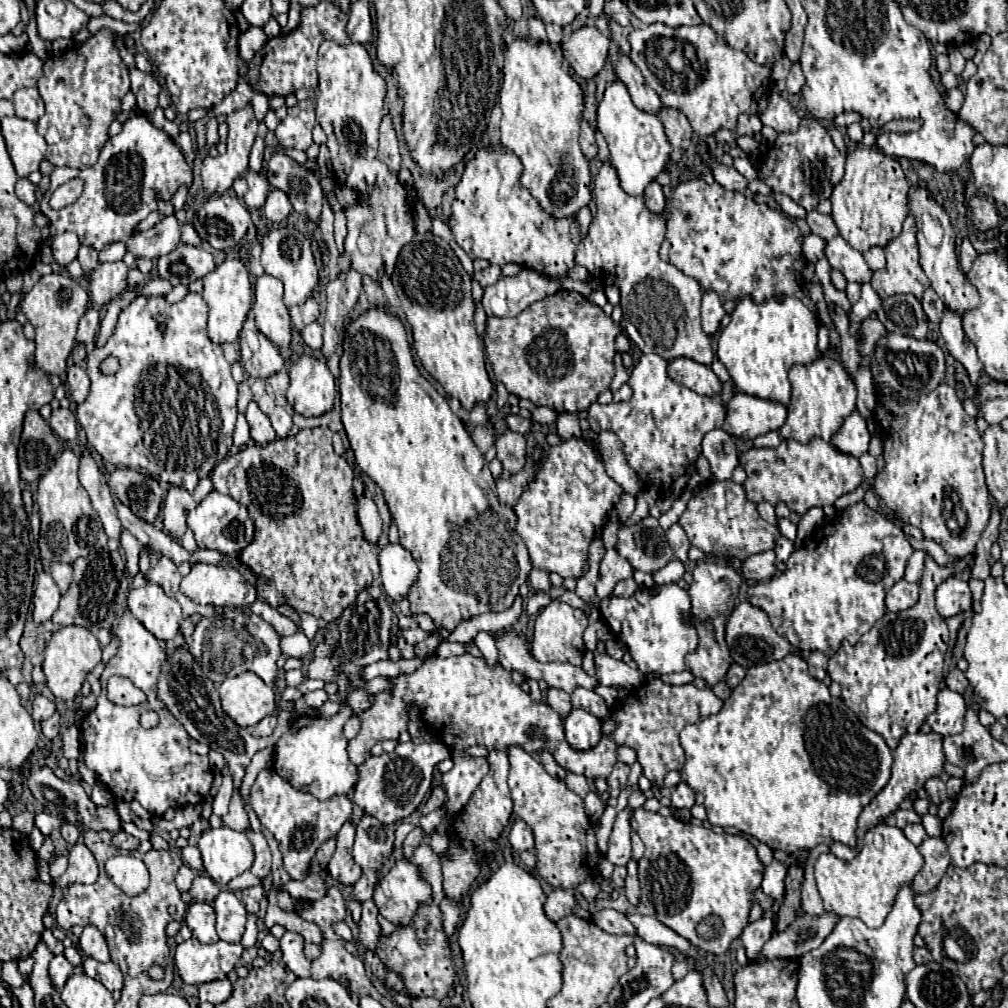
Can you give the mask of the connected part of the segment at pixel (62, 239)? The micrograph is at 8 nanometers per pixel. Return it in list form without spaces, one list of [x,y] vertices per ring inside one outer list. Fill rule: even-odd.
[[[62,233],[62,235],[54,237],[54,241],[52,241],[54,259],[60,265],[68,265],[70,261],[76,259],[78,247],[80,247],[80,241],[78,241],[78,237],[74,233]]]

